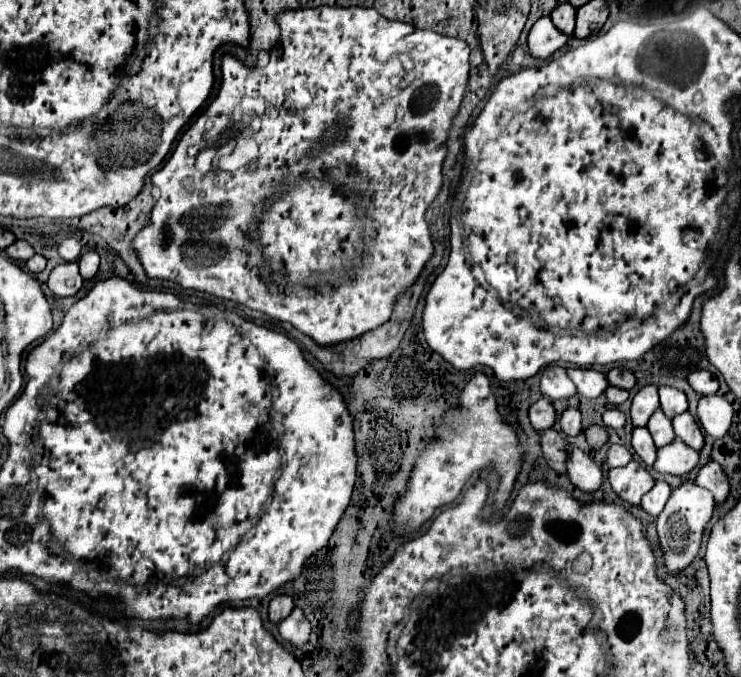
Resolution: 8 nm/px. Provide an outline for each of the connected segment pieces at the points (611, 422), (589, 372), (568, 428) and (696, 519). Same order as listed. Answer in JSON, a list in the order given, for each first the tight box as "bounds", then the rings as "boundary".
[{"bounds":[602,409,626,429],"boundary":[[[608,409],[606,413],[602,413],[602,421],[604,421],[604,425],[606,427],[612,427],[612,429],[620,429],[620,427],[624,427],[624,423],[626,423],[626,417],[624,417],[624,413],[620,411],[620,409]]]},{"bounds":[568,367,608,399],"boundary":[[[572,367],[568,369],[568,377],[574,381],[578,393],[588,399],[596,399],[604,389],[608,387],[606,375],[598,373],[594,369],[584,369],[584,367]]]},{"bounds":[560,407,582,435],"boundary":[[[568,407],[562,417],[560,417],[560,427],[566,435],[578,435],[582,431],[582,423],[580,423],[580,413],[574,407]]]},{"bounds":[656,481,714,573],"boundary":[[[684,481],[680,487],[676,487],[670,493],[670,499],[668,499],[666,507],[662,509],[662,513],[656,519],[660,547],[662,547],[664,559],[666,559],[664,567],[666,567],[668,573],[682,571],[696,557],[696,553],[700,549],[700,541],[702,541],[702,531],[704,531],[706,523],[710,521],[712,511],[714,511],[712,493],[702,489],[702,487],[698,487],[692,481]]]}]

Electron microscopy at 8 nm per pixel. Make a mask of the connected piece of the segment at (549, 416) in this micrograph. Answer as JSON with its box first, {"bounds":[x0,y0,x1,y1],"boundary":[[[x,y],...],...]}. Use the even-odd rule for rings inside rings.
{"bounds":[528,397,556,431],"boundary":[[[544,397],[530,405],[528,415],[530,415],[530,423],[532,423],[532,427],[536,431],[550,429],[554,425],[554,421],[556,421],[556,411],[554,411],[552,403],[548,399],[544,399]]]}

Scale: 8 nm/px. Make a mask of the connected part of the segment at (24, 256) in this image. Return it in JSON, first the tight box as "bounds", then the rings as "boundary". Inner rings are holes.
{"bounds":[4,239,34,261],"boundary":[[[24,239],[14,241],[14,245],[6,247],[4,251],[6,251],[6,255],[8,255],[10,259],[18,259],[18,261],[28,261],[28,259],[34,255],[32,245],[30,245],[28,241],[24,241]]]}

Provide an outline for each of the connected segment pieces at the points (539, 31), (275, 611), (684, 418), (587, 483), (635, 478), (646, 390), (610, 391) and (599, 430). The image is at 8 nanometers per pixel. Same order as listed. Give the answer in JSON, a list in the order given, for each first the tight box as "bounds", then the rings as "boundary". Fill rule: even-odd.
[{"bounds":[528,17,570,59],"boundary":[[[540,17],[534,27],[530,29],[530,35],[528,35],[528,49],[530,49],[530,55],[534,59],[548,59],[550,55],[554,55],[562,45],[566,45],[570,37],[560,33],[550,17]]]},{"bounds":[270,595,294,623],"boundary":[[[274,595],[274,599],[270,601],[270,621],[280,623],[294,607],[294,601],[290,595]]]},{"bounds":[672,411,704,451],"boundary":[[[686,411],[686,413],[680,413],[678,417],[672,419],[674,423],[674,433],[676,437],[680,437],[686,445],[690,445],[692,449],[700,451],[702,445],[704,445],[704,437],[700,433],[700,425],[696,423],[696,419]]]},{"bounds":[566,445,602,493],"boundary":[[[570,445],[566,467],[568,467],[566,469],[568,477],[582,491],[592,493],[592,491],[596,491],[602,485],[602,471],[600,471],[600,467],[582,449],[578,449],[574,445]]]},{"bounds":[610,461,654,505],"boundary":[[[630,461],[624,467],[618,469],[610,469],[610,485],[612,489],[628,503],[632,505],[640,505],[640,499],[646,491],[652,489],[654,479],[652,475],[644,469],[644,465],[640,465],[638,461]]]},{"bounds":[630,385,660,427],"boundary":[[[646,385],[642,387],[634,399],[632,399],[632,407],[630,407],[630,417],[632,417],[632,423],[636,427],[644,427],[650,419],[650,415],[660,407],[660,401],[658,401],[658,387],[656,385]]]},{"bounds":[606,387,628,405],"boundary":[[[608,387],[608,389],[606,389],[606,397],[608,397],[610,403],[620,405],[620,403],[624,403],[624,401],[628,399],[628,391],[618,389],[618,387]]]},{"bounds":[584,425,608,451],"boundary":[[[590,425],[588,429],[584,429],[584,437],[586,437],[586,441],[588,441],[590,449],[598,451],[598,449],[606,443],[608,433],[606,433],[606,429],[604,429],[604,427],[600,427],[600,425]]]}]

